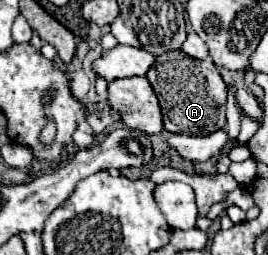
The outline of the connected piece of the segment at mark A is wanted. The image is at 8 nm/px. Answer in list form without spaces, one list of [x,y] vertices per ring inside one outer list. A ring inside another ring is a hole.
[[[170,51],[156,57],[146,73],[164,115],[164,129],[182,135],[210,135],[226,125],[228,87],[212,59],[192,59],[184,51]]]

